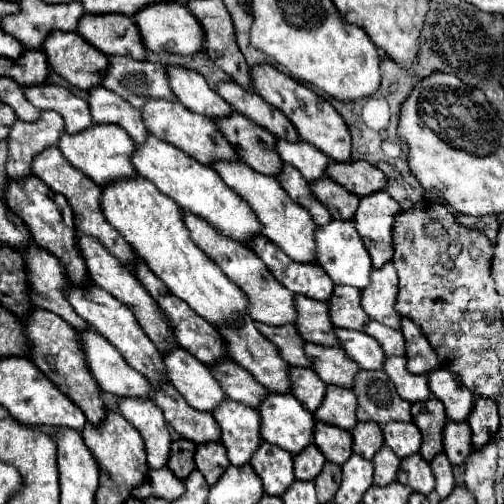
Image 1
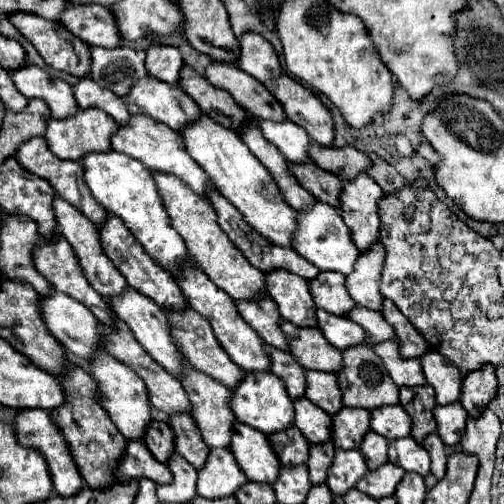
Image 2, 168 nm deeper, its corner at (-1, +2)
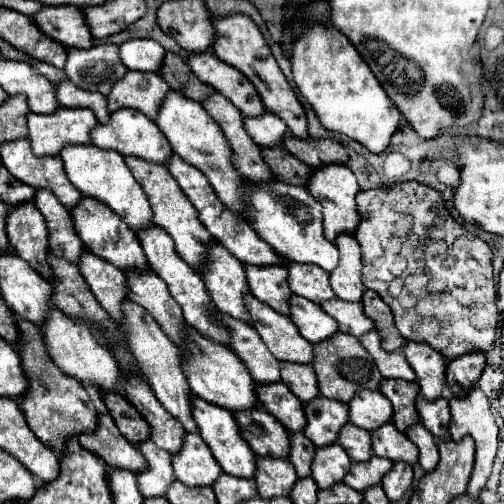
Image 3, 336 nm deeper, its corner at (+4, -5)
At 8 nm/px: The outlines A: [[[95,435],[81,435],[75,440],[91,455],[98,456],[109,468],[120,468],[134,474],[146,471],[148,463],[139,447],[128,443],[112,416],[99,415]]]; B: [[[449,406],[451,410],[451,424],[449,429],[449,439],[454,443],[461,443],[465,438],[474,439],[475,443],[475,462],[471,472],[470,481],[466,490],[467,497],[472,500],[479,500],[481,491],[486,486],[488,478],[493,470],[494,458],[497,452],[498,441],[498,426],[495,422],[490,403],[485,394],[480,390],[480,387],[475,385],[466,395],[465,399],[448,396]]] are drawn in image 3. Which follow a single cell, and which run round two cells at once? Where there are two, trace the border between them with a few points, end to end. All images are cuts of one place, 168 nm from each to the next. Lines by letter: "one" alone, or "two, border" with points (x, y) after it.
A: one
B: one

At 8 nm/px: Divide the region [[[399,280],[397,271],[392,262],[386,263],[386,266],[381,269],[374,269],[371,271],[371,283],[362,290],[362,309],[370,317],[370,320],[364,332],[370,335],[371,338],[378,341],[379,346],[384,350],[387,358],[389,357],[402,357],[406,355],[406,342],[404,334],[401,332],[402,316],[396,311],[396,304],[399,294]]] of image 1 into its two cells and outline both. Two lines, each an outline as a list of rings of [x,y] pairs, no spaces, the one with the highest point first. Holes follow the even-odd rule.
[[[392,262],[371,271],[371,283],[362,290],[362,309],[373,320],[401,330],[402,316],[396,311],[399,280]]]
[[[371,320],[367,323],[364,332],[378,341],[387,358],[406,355],[406,342],[401,330],[393,329]]]

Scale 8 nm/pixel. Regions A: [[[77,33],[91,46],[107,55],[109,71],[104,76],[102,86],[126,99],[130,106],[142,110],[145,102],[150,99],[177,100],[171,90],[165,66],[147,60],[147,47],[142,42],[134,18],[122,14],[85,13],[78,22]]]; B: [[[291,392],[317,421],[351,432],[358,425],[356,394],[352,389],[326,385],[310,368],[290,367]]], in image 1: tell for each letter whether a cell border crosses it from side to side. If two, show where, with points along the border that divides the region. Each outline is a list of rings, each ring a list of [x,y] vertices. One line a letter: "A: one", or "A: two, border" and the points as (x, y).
A: two, border (108, 57), (110, 55), (125, 55), (146, 60)
B: two, border (327, 386), (325, 397), (313, 414)

